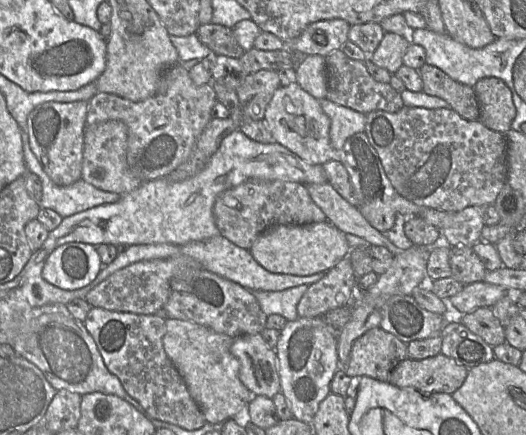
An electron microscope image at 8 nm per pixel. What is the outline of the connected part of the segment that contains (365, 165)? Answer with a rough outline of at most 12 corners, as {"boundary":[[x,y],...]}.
{"boundary":[[365,132],[338,151],[360,213],[379,232],[422,209],[397,193]]}

